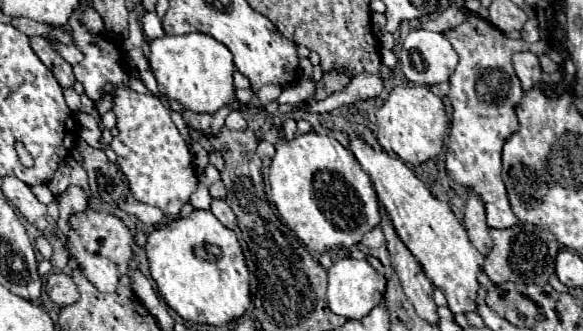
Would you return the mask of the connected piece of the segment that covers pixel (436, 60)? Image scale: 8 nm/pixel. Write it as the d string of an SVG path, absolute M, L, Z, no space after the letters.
M411 29L401 45L399 65L411 83L435 85L455 71L457 53L443 33Z

